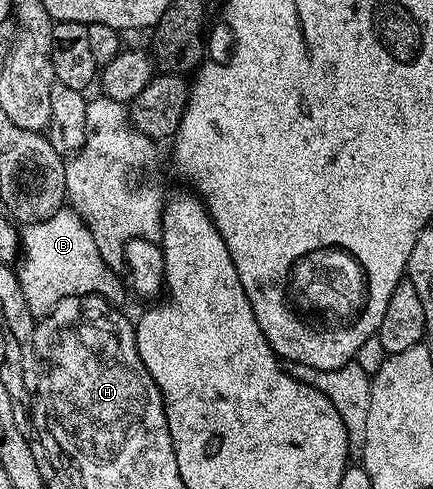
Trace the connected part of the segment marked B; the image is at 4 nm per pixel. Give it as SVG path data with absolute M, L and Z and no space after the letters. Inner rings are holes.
M60 210L53 218L45 218L26 229L25 251L17 271L21 290L25 290L25 302L29 302L29 310L37 318L46 316L53 305L70 296L104 296L116 306L122 305L122 300L129 296L121 276L105 264L97 252L93 234L74 210Z

